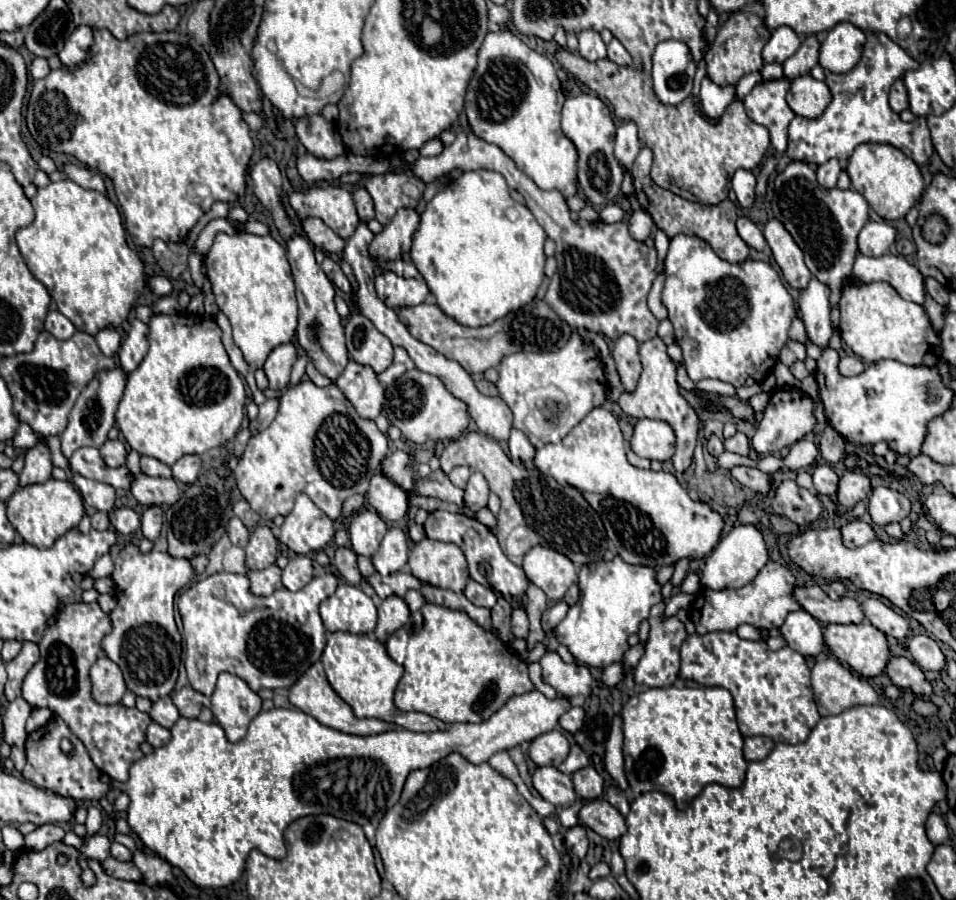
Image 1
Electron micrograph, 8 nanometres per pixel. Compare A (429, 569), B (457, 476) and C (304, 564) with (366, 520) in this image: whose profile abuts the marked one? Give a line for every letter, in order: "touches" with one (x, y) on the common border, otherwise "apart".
A: apart
B: apart
C: apart

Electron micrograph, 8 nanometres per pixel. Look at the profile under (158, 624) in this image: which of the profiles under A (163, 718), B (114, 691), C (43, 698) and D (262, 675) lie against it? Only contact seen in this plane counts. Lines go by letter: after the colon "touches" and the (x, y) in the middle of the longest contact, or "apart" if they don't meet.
A: touches (161, 698)
B: touches (119, 667)
C: touches (107, 634)
D: touches (182, 648)

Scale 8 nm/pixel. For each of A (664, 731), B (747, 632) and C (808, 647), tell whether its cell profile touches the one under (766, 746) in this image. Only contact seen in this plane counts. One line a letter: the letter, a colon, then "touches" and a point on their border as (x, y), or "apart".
A: touches (742, 750)
B: apart
C: apart

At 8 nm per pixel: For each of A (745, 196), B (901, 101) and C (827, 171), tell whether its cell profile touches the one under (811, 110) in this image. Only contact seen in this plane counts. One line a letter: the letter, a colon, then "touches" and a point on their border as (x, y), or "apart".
A: apart
B: apart
C: apart

